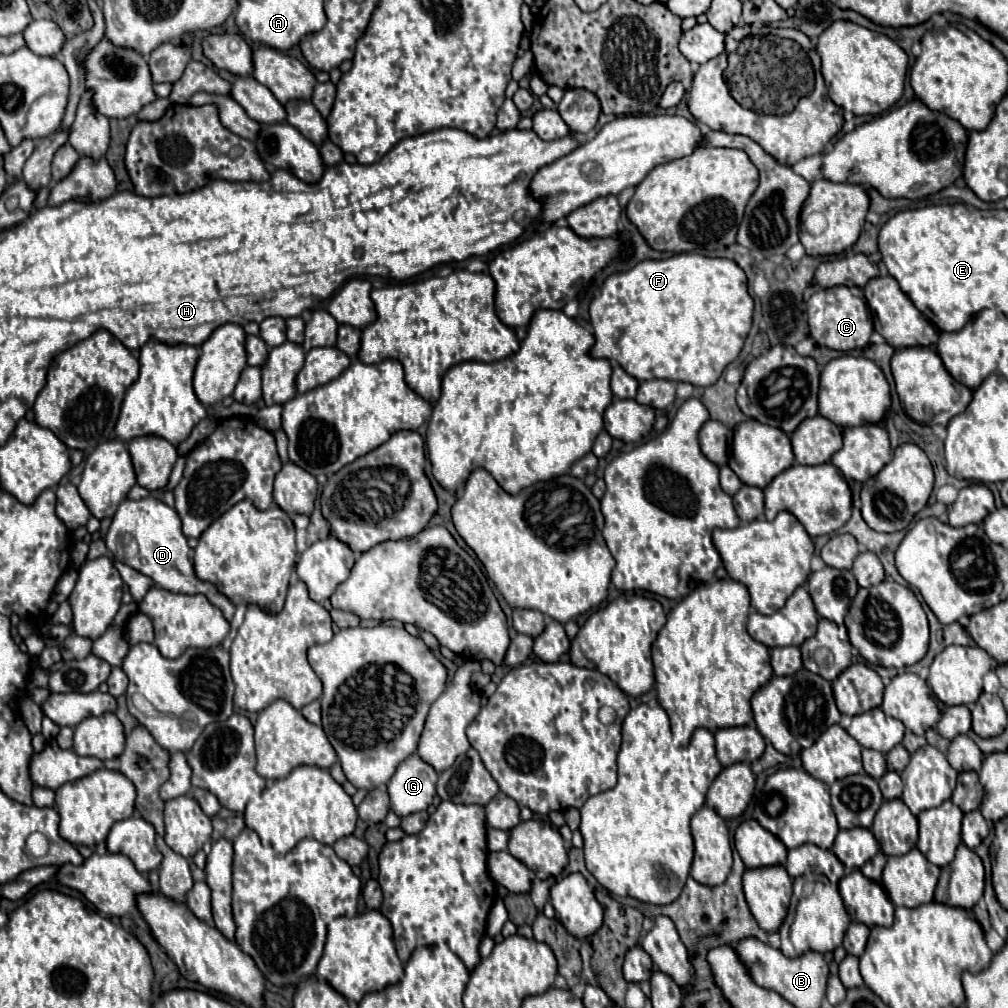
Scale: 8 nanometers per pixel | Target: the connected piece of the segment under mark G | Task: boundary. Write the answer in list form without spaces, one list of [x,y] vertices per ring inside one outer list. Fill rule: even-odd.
[[[418,754],[408,756],[388,782],[390,808],[398,816],[426,810],[436,794],[438,772]]]

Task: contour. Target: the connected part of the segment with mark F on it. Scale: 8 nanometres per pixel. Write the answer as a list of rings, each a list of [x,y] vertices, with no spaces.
[[[676,254],[666,260],[642,260],[634,268],[610,274],[600,292],[590,302],[590,324],[594,328],[594,346],[590,356],[616,360],[636,380],[666,378],[690,382],[692,386],[712,386],[726,364],[738,358],[752,326],[754,300],[748,294],[746,274],[726,258],[708,258],[700,254]]]

